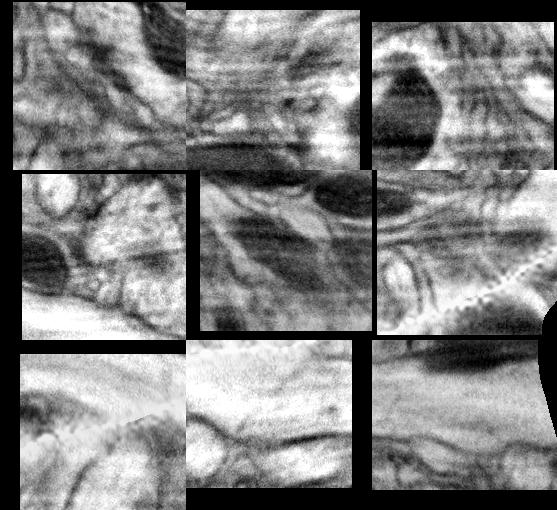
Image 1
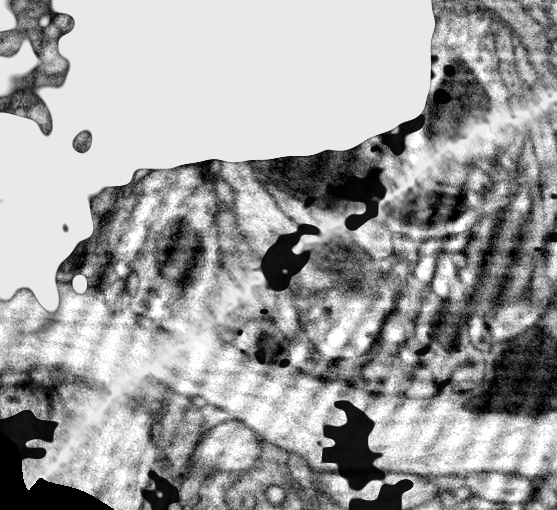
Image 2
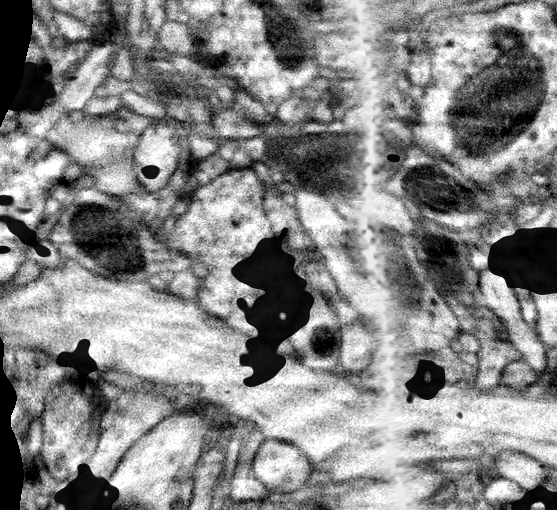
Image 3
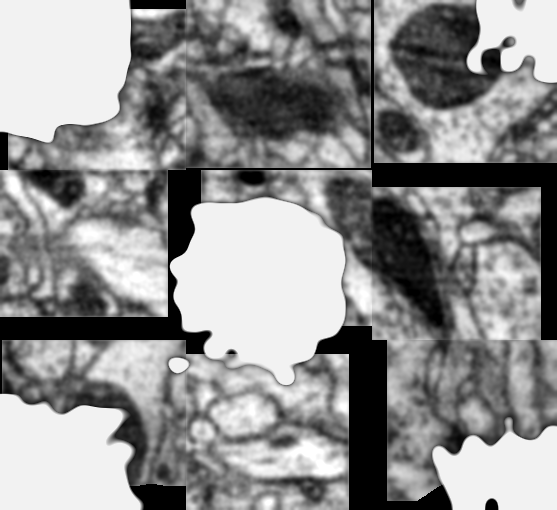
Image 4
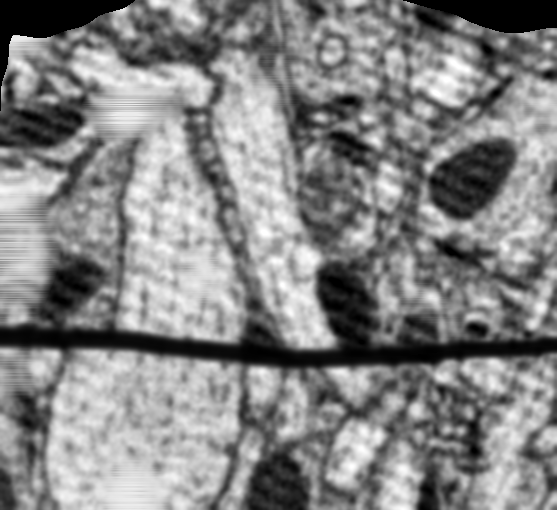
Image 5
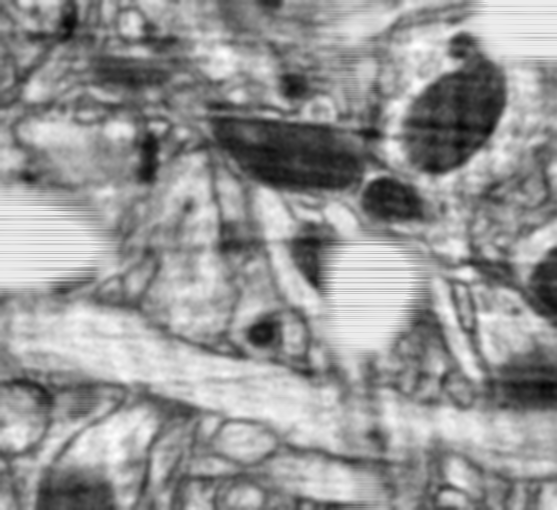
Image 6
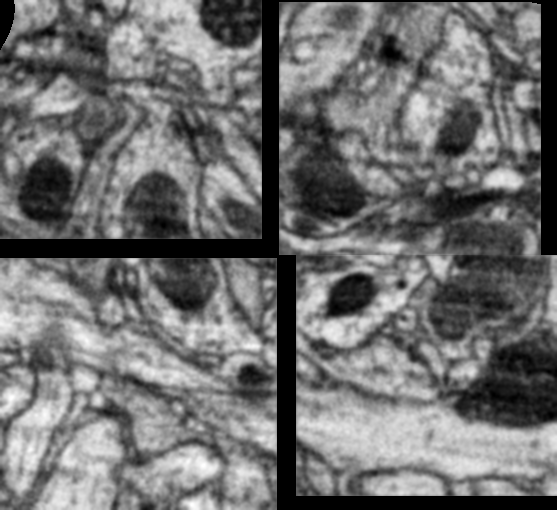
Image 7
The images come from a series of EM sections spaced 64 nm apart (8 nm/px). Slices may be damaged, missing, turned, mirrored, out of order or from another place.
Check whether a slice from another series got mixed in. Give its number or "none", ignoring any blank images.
5

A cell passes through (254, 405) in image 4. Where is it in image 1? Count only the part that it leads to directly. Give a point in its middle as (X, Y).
(197, 451)

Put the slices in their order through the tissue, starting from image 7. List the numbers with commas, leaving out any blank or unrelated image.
7, 2, 1, 3, 6, 4

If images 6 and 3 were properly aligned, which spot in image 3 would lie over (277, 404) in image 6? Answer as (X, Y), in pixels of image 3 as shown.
(321, 425)

